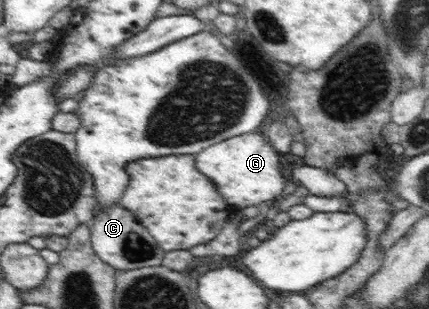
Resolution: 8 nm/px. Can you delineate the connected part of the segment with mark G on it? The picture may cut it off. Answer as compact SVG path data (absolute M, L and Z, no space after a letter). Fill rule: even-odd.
M260 130L234 136L207 147L195 156L195 160L198 172L213 181L223 200L236 211L280 198L285 187L286 178L280 171L281 156Z

